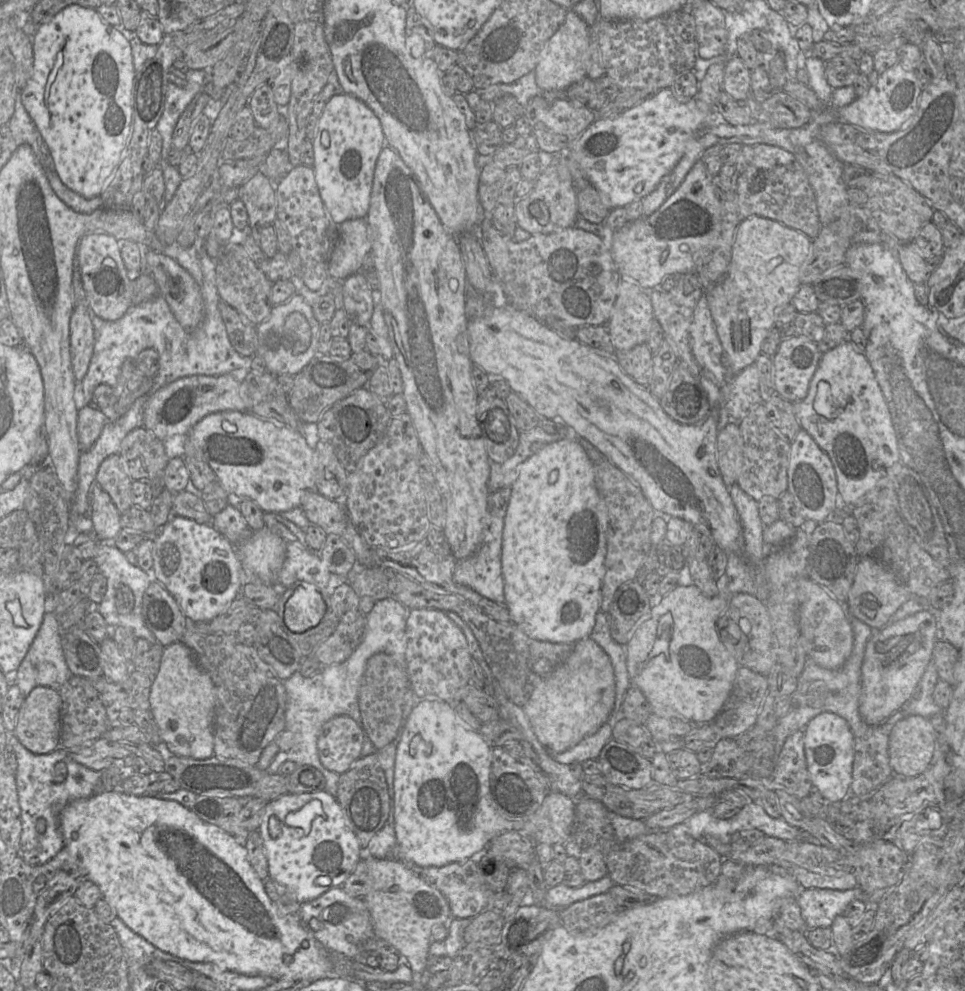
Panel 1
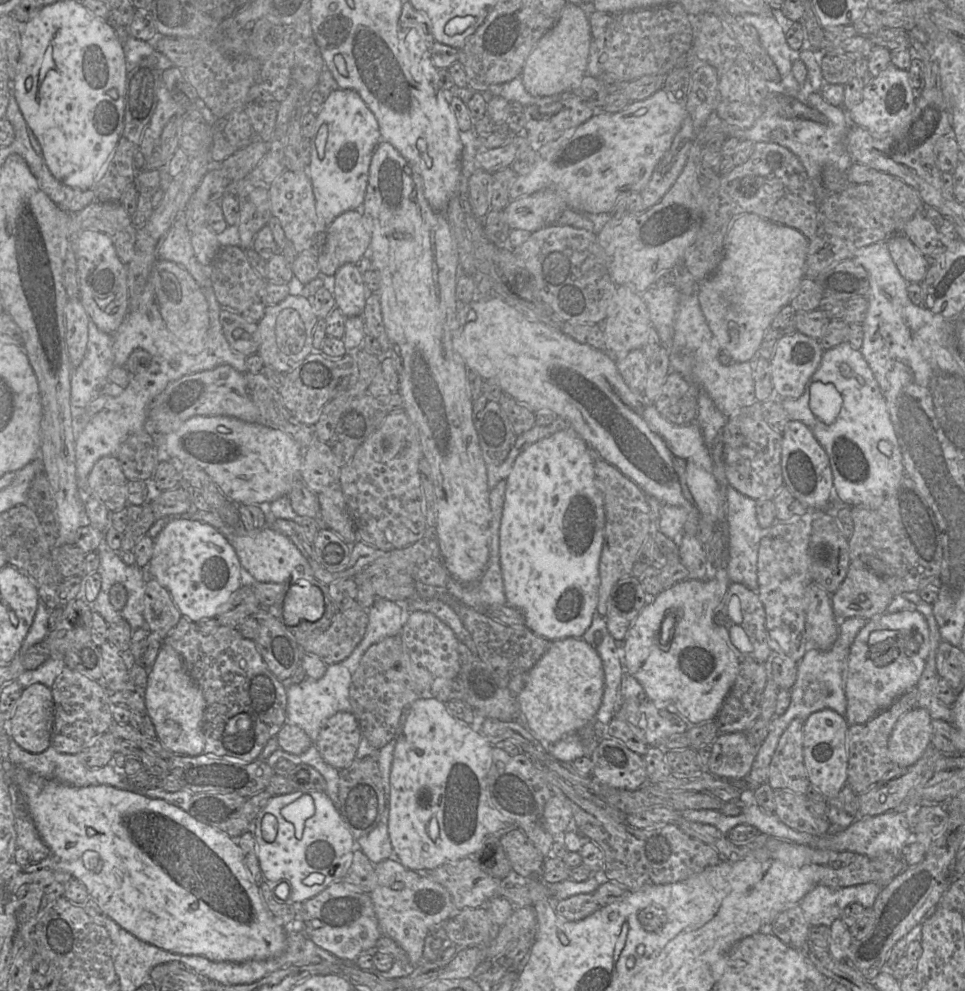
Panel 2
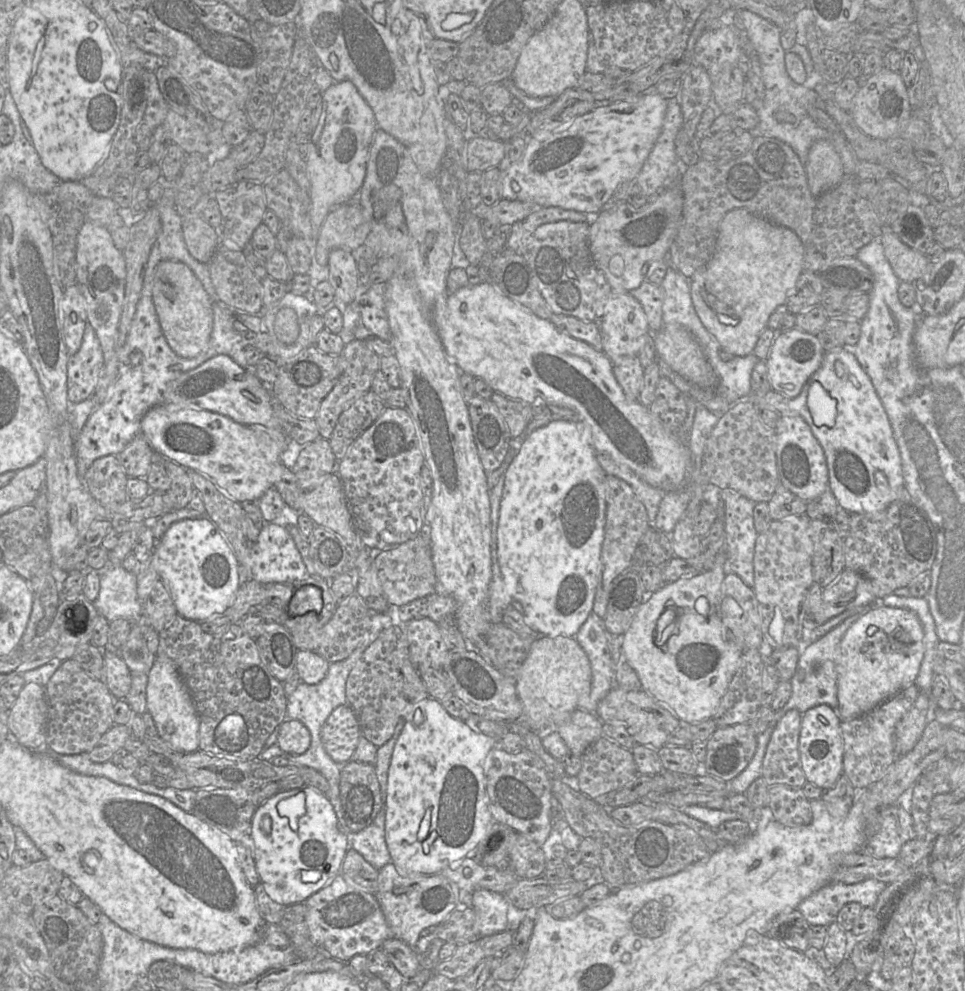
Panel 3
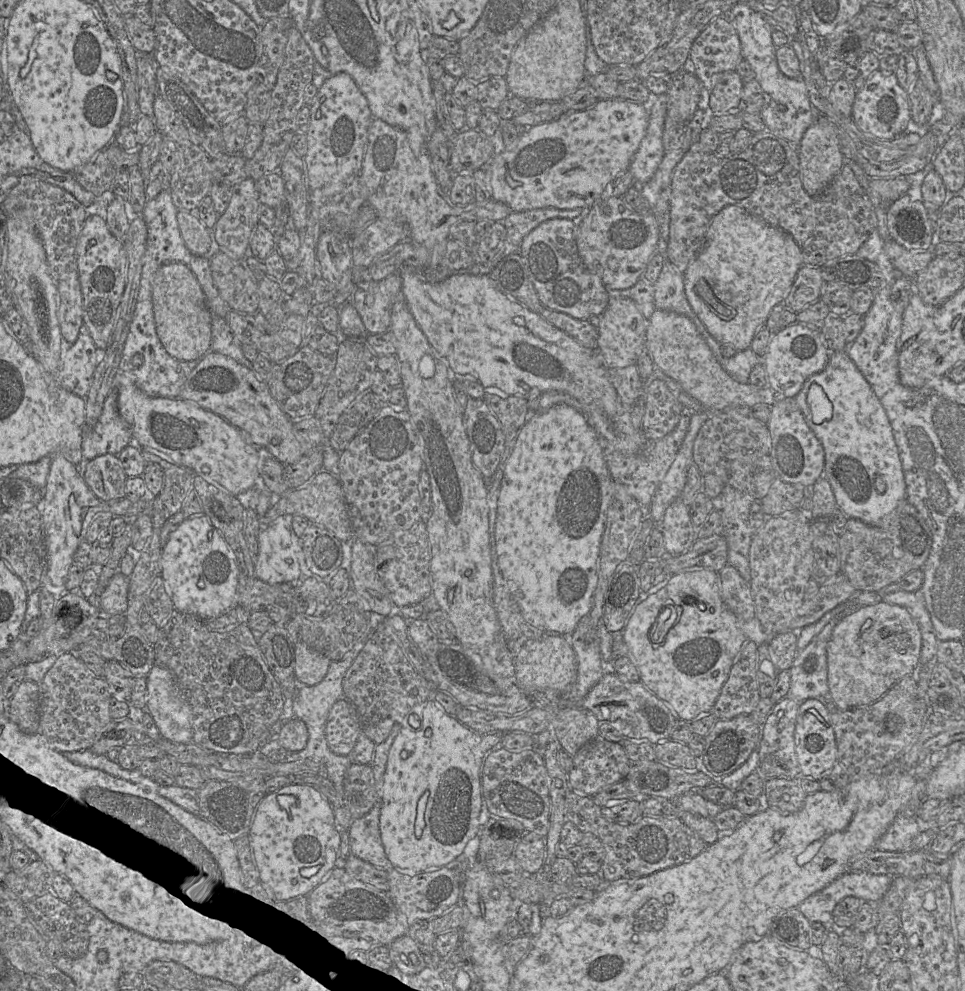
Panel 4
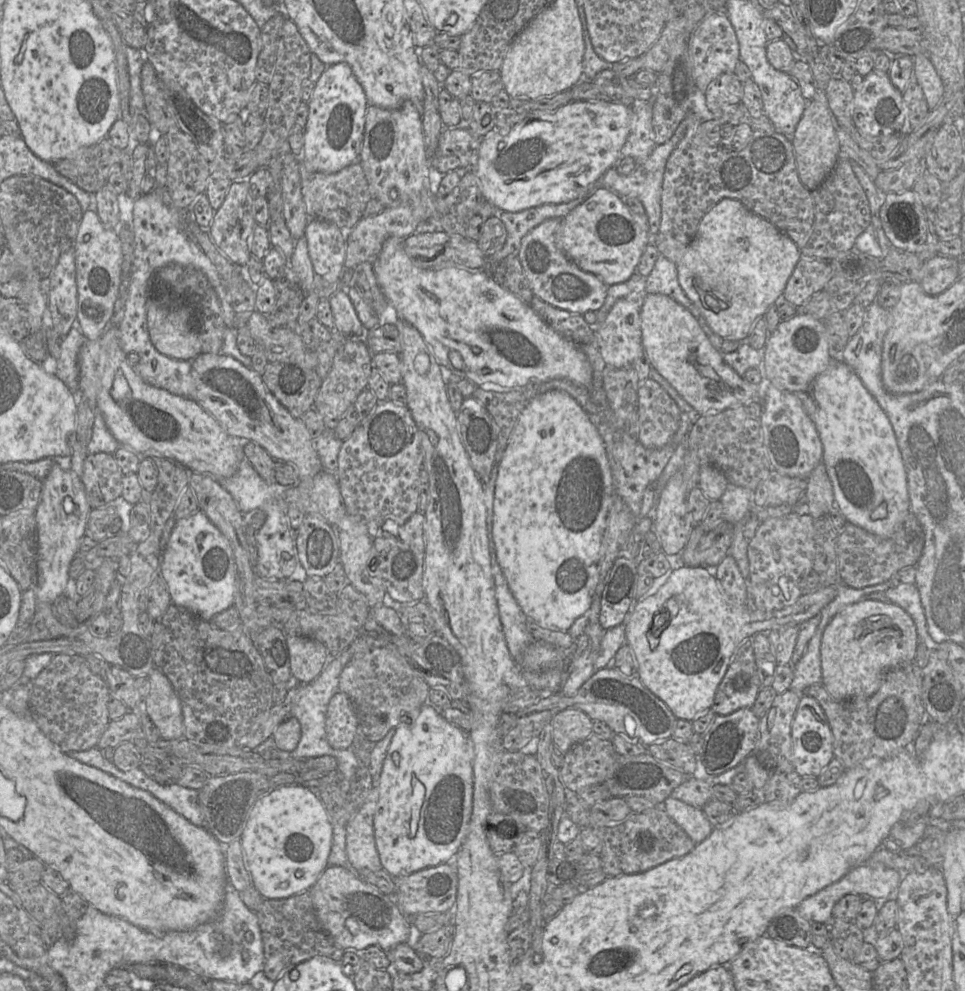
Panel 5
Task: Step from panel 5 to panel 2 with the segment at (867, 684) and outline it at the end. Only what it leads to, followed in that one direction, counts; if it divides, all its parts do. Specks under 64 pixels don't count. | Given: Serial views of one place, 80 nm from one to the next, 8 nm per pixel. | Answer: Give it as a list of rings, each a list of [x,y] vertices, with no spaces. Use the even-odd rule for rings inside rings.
[[[917,611],[883,613],[868,620],[850,647],[845,680],[847,723],[867,722],[899,696],[916,687],[929,649],[929,627],[925,617]]]

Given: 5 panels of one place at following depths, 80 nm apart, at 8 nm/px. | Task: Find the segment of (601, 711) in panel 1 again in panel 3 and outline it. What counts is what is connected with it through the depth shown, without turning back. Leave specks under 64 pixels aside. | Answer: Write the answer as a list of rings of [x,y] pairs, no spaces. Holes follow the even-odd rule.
[[[537,636],[531,644],[516,681],[517,693],[523,706],[521,722],[538,734],[555,730],[558,724],[565,722],[571,713],[578,709],[579,700],[588,697],[591,679],[592,672],[589,659],[575,638]]]

